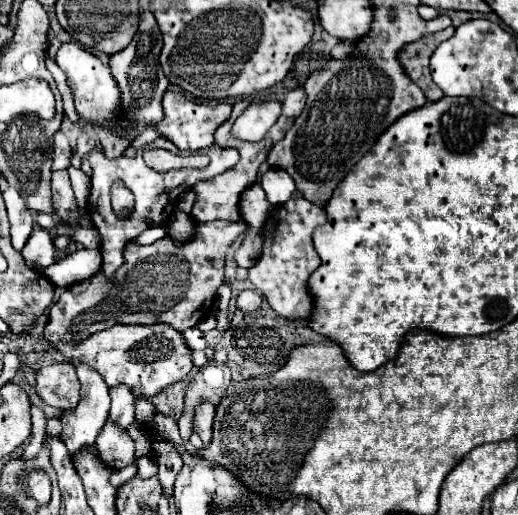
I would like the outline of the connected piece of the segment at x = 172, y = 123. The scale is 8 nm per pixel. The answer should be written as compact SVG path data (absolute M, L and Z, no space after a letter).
M167 92L163 98L163 108L165 108L165 118L155 124L153 128L163 132L167 140L171 140L179 150L203 150L213 146L213 132L217 130L219 124L223 124L231 116L231 104L219 102L215 106L209 104L197 104L195 100L187 98L185 94L177 92Z

